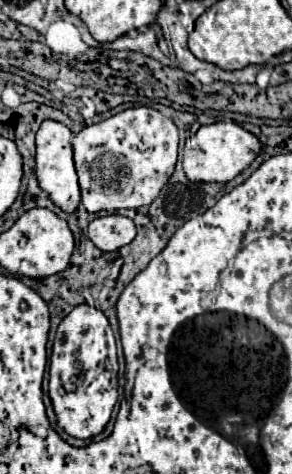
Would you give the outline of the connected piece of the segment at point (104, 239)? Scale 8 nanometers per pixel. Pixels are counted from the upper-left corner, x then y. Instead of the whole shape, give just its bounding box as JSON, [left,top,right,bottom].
[89,215,135,251]

